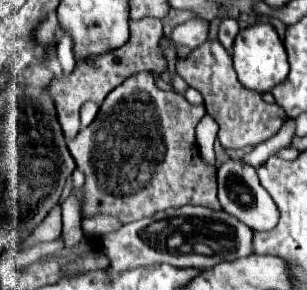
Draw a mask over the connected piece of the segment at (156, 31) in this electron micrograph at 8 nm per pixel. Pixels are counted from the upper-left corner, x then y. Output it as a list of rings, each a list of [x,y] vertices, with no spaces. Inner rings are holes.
[[[143,18],[143,20],[131,20],[131,38],[127,40],[125,46],[121,46],[119,50],[113,50],[105,56],[99,58],[89,58],[83,62],[77,62],[75,70],[69,76],[63,78],[55,78],[49,86],[55,106],[57,106],[57,114],[59,114],[59,122],[61,128],[65,132],[67,138],[75,136],[81,128],[79,124],[79,112],[81,106],[85,102],[95,102],[101,104],[105,100],[105,96],[115,90],[123,80],[127,80],[133,74],[139,74],[143,70],[153,72],[153,74],[163,74],[167,70],[167,60],[163,54],[163,28],[161,28],[161,20],[155,18]]]

